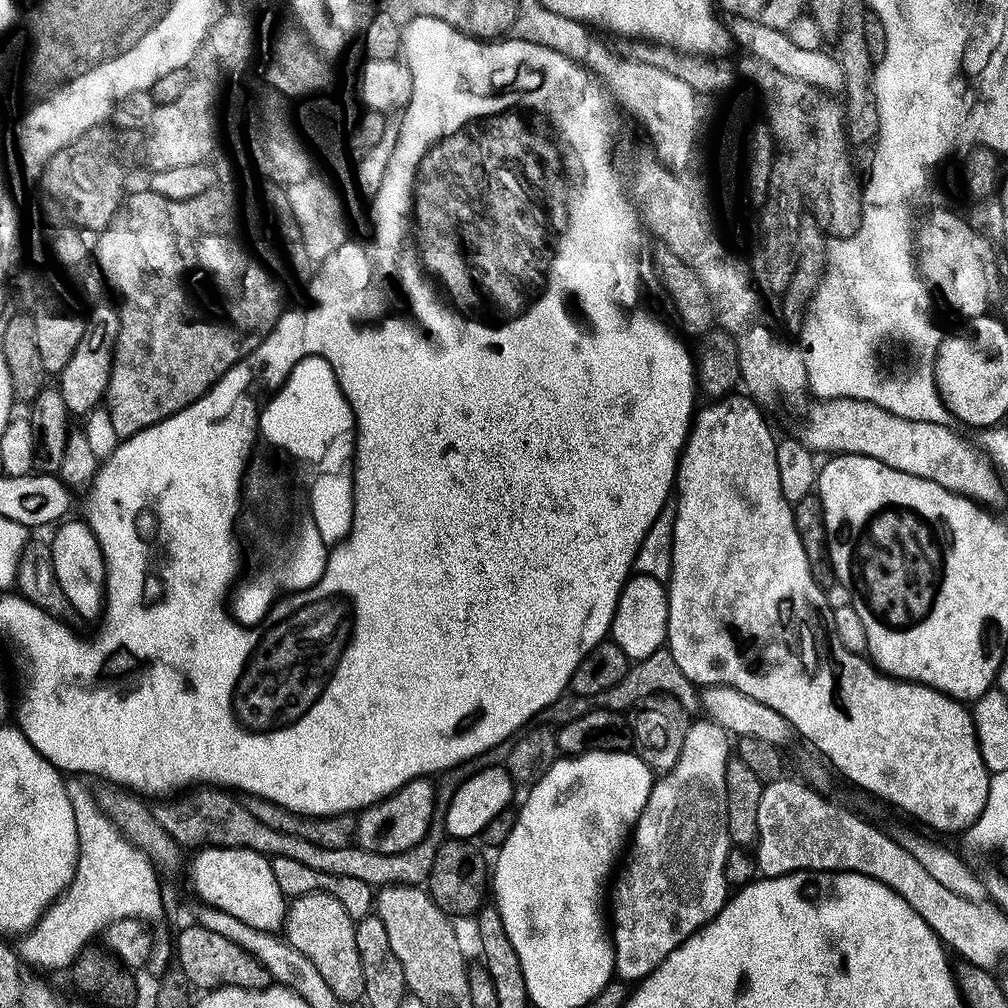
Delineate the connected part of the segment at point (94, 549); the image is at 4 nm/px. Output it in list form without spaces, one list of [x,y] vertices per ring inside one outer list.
[[[83,519],[68,520],[55,525],[56,533],[50,539],[51,561],[58,584],[62,587],[71,611],[86,620],[97,621],[104,604],[104,556],[92,528]]]

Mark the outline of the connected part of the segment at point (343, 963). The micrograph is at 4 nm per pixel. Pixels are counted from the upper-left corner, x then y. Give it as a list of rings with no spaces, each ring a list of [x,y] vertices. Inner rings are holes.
[[[325,892],[295,897],[284,913],[283,939],[294,946],[294,950],[302,950],[302,954],[314,962],[326,986],[330,986],[338,999],[345,1002],[359,1001],[364,995],[362,962],[358,958],[358,942],[354,942],[355,933],[356,921],[350,918],[350,914],[346,914],[338,898]]]

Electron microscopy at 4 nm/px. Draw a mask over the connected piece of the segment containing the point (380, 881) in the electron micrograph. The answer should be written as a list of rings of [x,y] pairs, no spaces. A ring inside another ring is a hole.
[[[200,786],[195,790],[185,791],[177,800],[164,798],[151,805],[158,826],[162,826],[177,842],[191,850],[206,848],[245,848],[254,850],[268,857],[280,856],[297,859],[314,870],[334,874],[340,877],[361,879],[373,888],[388,887],[391,884],[406,884],[410,886],[423,885],[433,869],[434,858],[444,843],[447,832],[446,814],[434,812],[430,830],[422,843],[416,844],[408,851],[394,855],[380,855],[377,852],[366,851],[359,846],[347,848],[330,848],[315,846],[306,839],[295,838],[294,835],[282,834],[270,826],[263,825],[246,810],[246,806],[235,795],[212,786]],[[233,796],[233,797],[232,797]],[[161,803],[161,804],[160,804]]]

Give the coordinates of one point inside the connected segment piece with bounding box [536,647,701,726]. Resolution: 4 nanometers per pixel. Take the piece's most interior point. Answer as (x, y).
(658, 674)

